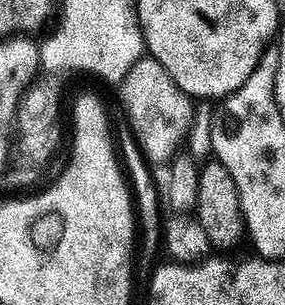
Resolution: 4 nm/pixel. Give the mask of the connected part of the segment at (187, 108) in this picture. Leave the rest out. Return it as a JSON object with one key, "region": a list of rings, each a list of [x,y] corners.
{"region":[[[143,55],[134,62],[116,90],[122,96],[125,124],[129,125],[130,132],[138,141],[143,157],[154,167],[172,162],[195,124],[195,102],[184,90],[176,87],[172,75],[168,75],[157,59],[149,55]]]}

